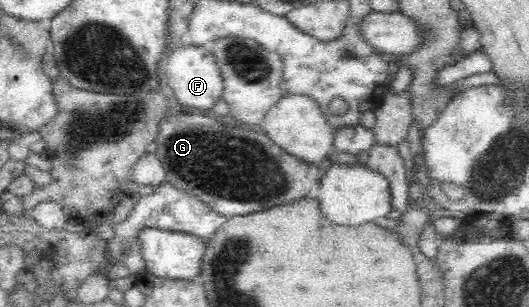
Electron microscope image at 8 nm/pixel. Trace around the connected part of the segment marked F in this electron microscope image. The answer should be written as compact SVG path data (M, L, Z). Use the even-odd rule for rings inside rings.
M180 46L171 50L165 58L162 69L166 85L173 90L179 107L211 111L217 101L224 99L224 79L221 76L216 57L213 51L210 52L203 46Z

